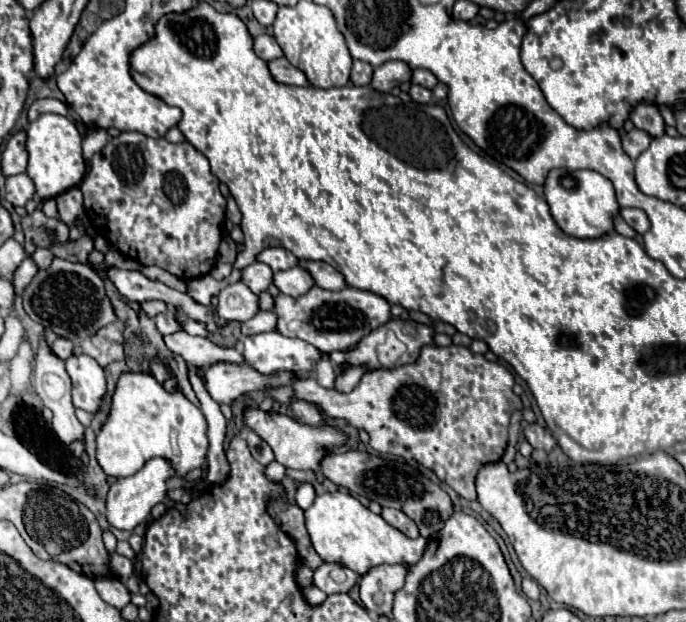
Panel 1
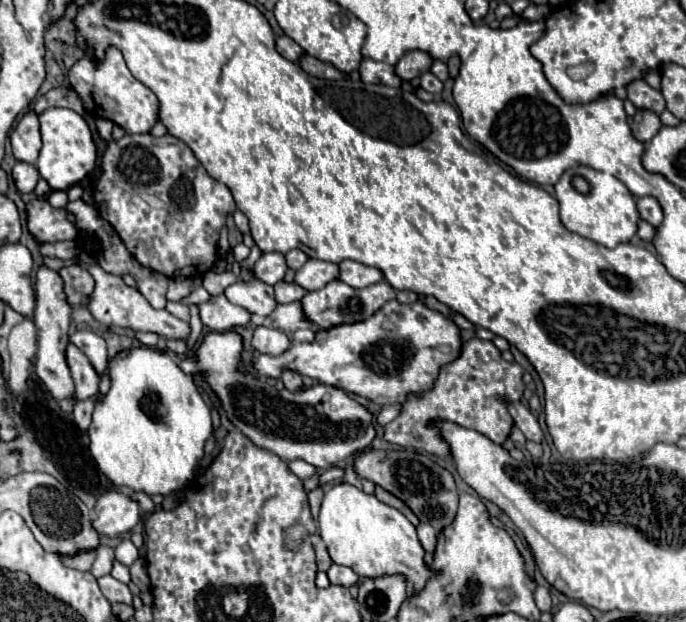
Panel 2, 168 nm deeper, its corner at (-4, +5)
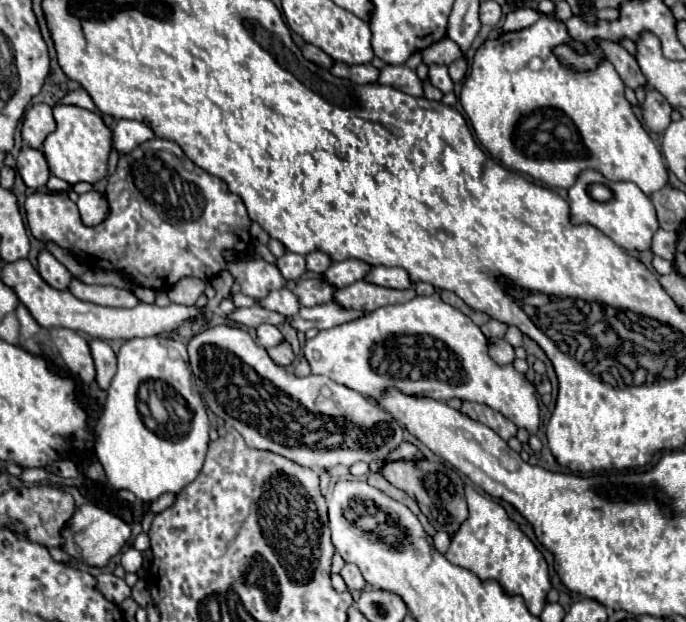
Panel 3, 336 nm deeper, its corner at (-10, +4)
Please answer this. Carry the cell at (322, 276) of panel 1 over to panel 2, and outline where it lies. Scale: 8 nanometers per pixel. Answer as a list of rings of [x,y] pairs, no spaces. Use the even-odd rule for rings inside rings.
[[[342,261],[340,263],[340,281],[348,283],[350,287],[360,289],[360,287],[368,287],[368,285],[384,281],[384,275],[376,267],[368,267],[356,261]]]

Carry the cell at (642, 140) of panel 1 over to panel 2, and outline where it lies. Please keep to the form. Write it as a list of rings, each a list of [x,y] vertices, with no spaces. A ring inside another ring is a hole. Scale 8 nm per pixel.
[[[638,109],[636,115],[632,117],[632,133],[636,139],[644,143],[648,143],[650,137],[654,137],[654,133],[658,133],[660,127],[662,127],[660,117],[650,109]]]

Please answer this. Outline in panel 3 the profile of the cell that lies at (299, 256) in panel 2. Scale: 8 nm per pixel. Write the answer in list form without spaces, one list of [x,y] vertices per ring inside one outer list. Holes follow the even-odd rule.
[[[310,252],[310,254],[306,254],[304,256],[306,258],[306,268],[310,270],[310,272],[318,272],[318,274],[322,274],[328,266],[330,266],[330,256],[328,254],[324,254],[324,252]]]

